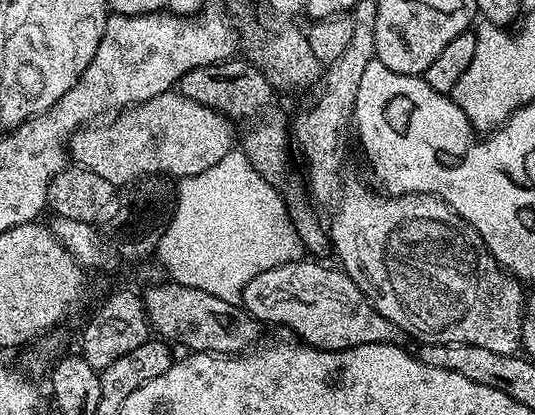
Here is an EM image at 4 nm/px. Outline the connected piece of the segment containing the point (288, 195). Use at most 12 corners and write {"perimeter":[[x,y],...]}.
{"perimeter":[[253,62],[194,67],[176,87],[231,121],[258,119],[240,150],[286,201],[311,256],[328,251],[292,135],[262,119],[276,95]]}

